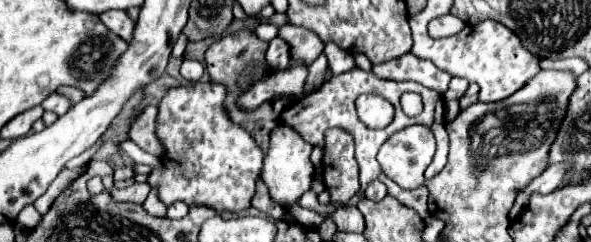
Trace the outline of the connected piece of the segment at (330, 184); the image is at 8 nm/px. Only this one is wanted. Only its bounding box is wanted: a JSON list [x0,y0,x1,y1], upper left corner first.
[322,130,360,204]

